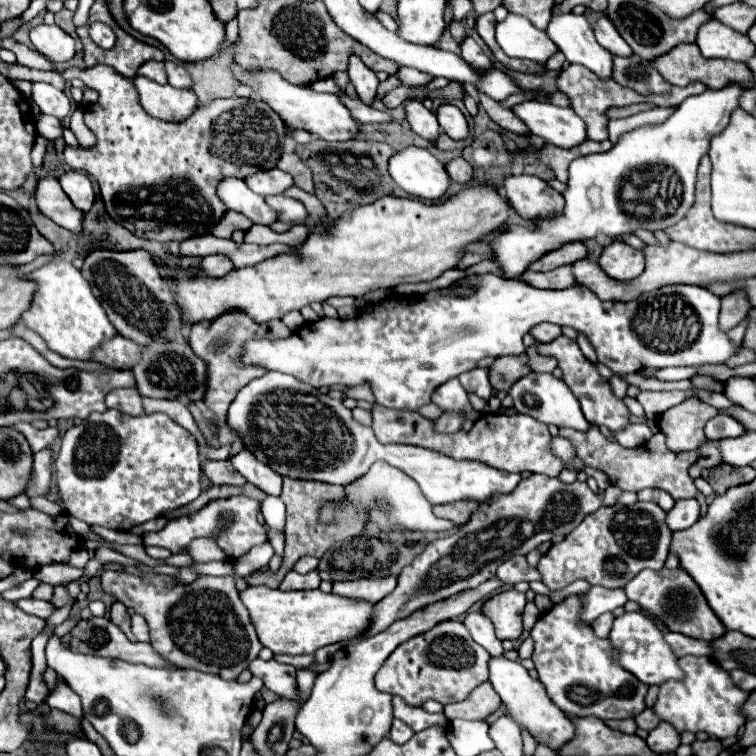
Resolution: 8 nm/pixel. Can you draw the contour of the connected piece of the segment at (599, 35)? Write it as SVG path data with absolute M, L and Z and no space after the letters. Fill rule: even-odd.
M601 18L595 24L595 38L613 56L631 56L633 54L631 48L629 48L629 44L619 36L619 32L615 30L615 26L607 18Z

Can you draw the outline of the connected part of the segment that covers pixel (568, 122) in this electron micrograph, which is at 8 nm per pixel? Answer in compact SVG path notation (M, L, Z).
M533 100L513 106L513 112L533 134L541 136L553 146L573 148L587 138L585 122L571 108L559 108Z

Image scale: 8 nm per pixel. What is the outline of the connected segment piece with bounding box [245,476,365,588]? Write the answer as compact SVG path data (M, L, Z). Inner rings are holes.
M289 476L283 478L283 492L281 492L281 500L287 506L287 524L285 524L285 554L283 554L283 562L281 568L275 572L275 576L271 576L273 572L261 572L253 578L245 578L247 584L263 584L269 588L277 588L279 580L285 576L285 572L289 568L293 568L293 564L301 558L301 556L315 556L321 558L325 554L327 548L331 548L335 542L341 542L345 538L353 538L357 534L361 534L365 530L365 524L361 520L355 520L351 516L353 510L347 510L335 524L323 526L317 522L317 510L325 500L341 500L343 496L343 488L335 486L335 484L325 484L325 482L313 482L313 480L293 480Z

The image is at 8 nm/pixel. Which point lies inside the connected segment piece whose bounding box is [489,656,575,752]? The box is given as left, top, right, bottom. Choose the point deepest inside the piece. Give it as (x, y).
(524, 698)

